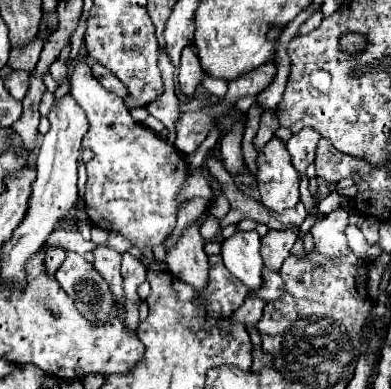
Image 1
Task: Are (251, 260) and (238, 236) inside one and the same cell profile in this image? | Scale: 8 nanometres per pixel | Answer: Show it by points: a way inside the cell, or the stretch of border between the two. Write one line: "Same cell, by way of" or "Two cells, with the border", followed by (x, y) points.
Same cell, by way of (241, 259)

